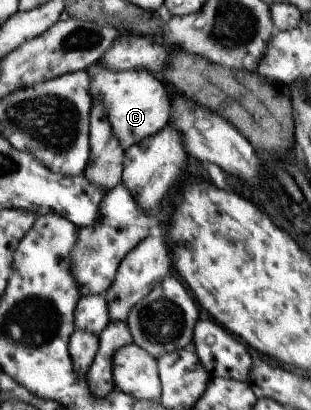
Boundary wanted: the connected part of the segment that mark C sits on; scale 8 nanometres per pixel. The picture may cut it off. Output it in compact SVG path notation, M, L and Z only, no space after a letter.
M97 64L86 69L90 77L92 104L99 102L106 111L106 118L119 147L126 150L135 142L151 137L170 120L170 96L153 73L145 70L111 71Z

